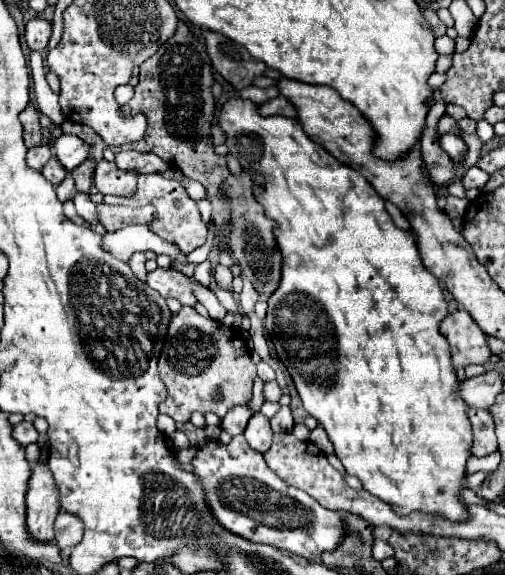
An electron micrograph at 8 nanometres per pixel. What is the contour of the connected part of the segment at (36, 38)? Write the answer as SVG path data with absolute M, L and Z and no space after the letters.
M41 16L29 20L27 30L25 30L25 40L27 40L29 50L45 52L47 42L49 42L49 34L51 34L51 24L47 20L43 20Z

